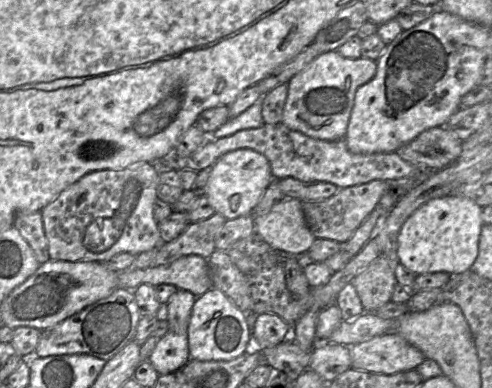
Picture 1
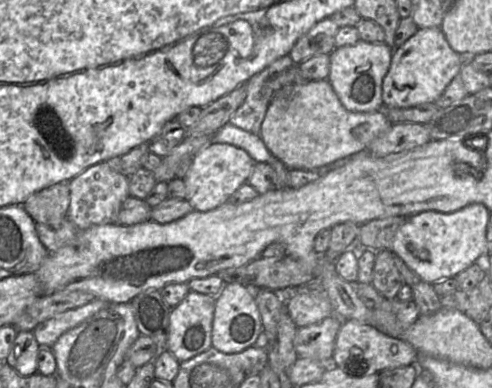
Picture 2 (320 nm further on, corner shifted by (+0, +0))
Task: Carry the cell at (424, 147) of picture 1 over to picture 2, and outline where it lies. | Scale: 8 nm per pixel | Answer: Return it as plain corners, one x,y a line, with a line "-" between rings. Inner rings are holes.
312,80
286,86
273,95
267,107
259,135
271,154
288,169
318,171
319,168
339,159
351,158
351,156
367,150
370,143
391,126
392,123
384,110
349,111
342,105
327,80

